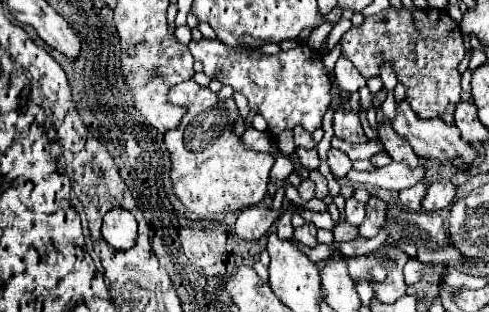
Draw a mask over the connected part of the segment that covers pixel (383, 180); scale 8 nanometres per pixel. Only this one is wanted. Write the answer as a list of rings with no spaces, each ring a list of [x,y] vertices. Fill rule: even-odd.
[[[388,163],[386,167],[380,167],[372,173],[360,173],[360,171],[352,171],[348,173],[346,181],[348,183],[370,183],[382,189],[390,189],[390,191],[402,191],[408,187],[414,187],[420,179],[424,177],[424,167],[408,167],[404,163]]]

